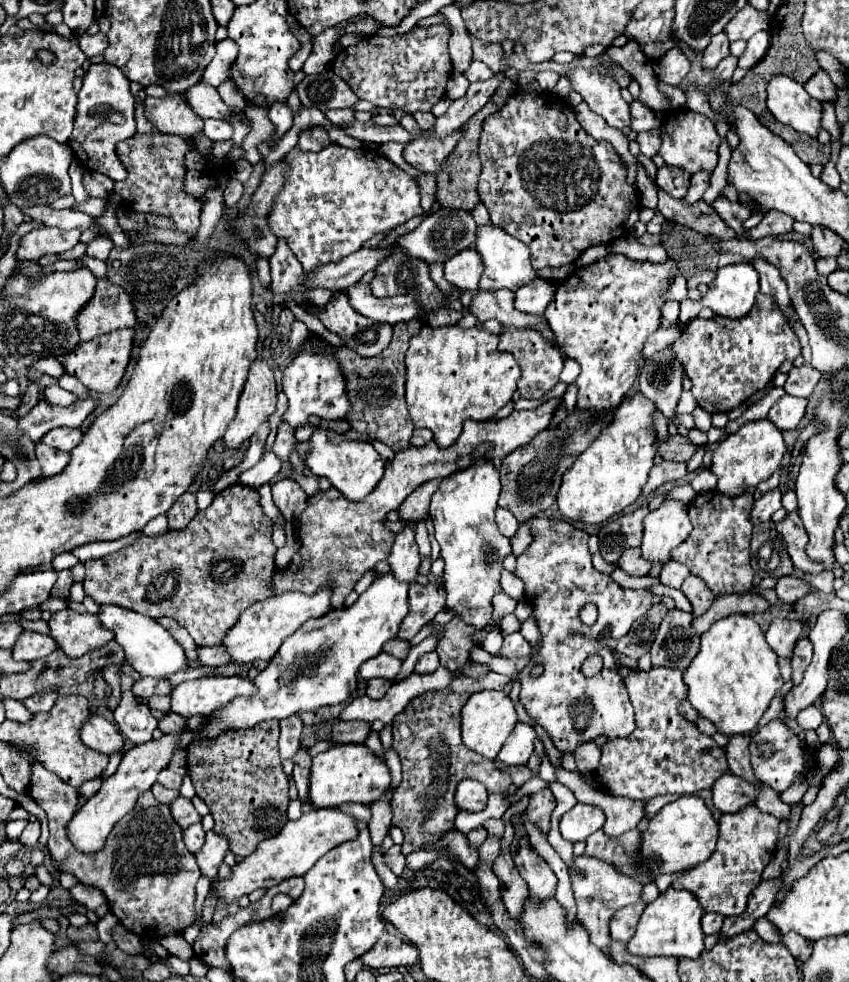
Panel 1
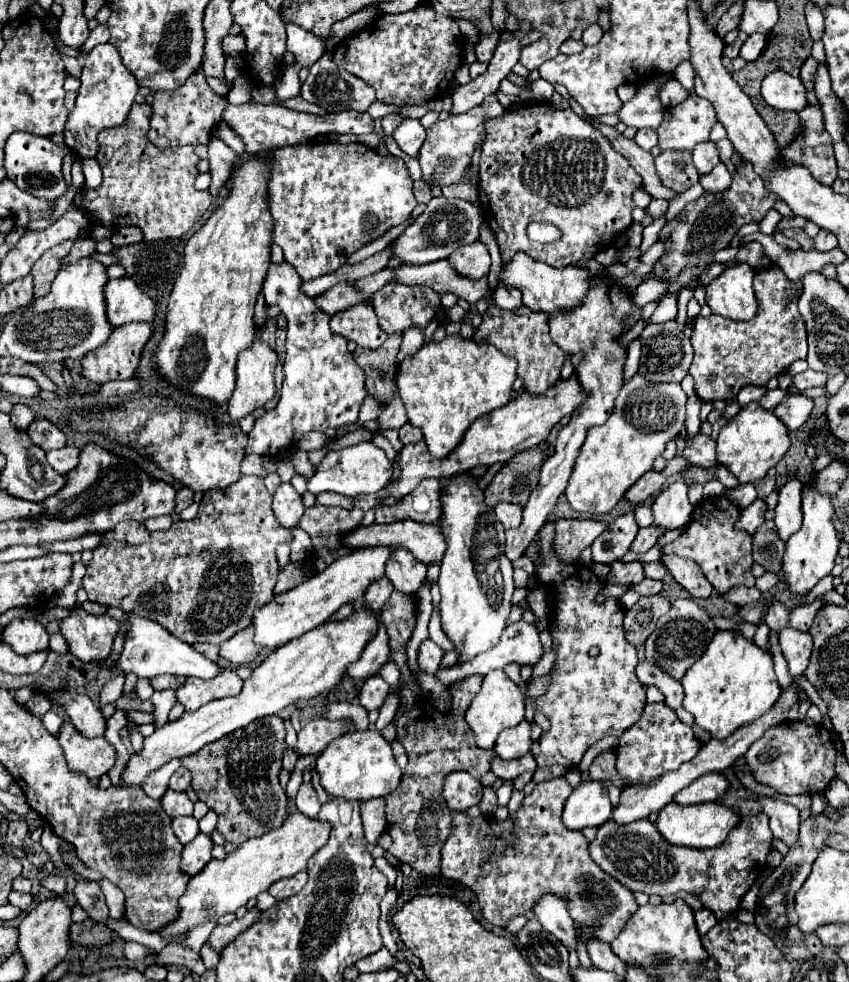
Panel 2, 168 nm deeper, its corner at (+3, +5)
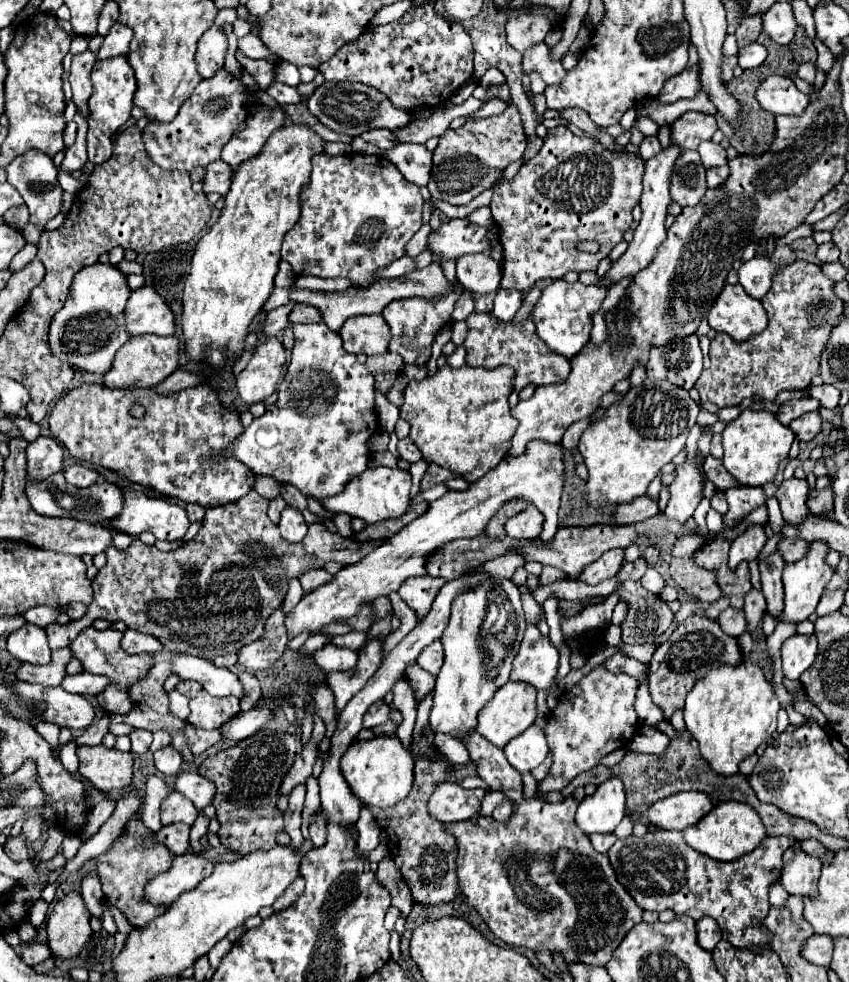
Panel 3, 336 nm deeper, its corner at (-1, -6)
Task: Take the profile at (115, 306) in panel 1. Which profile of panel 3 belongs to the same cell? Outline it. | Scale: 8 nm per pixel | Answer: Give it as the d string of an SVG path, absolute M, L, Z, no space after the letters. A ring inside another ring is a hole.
M141 287L137 291L131 291L131 297L125 307L125 317L127 317L129 335L143 335L143 333L173 335L175 333L171 309L151 287Z

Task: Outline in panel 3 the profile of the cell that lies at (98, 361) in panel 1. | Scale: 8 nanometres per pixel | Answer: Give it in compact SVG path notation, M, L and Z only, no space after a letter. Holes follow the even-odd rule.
M137 335L131 337L115 355L113 367L103 375L103 383L111 389L135 389L135 387L155 387L167 375L177 369L177 337L159 335Z

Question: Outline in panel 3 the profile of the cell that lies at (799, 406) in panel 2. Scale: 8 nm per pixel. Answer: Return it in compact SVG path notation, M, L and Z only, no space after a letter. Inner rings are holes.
M819 411L805 413L789 423L789 429L797 435L799 441L811 441L821 431L821 415Z

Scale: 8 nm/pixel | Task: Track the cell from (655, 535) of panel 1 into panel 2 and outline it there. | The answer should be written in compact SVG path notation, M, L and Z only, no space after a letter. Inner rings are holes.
M683 480L671 482L665 486L653 502L653 518L657 526L665 526L667 530L681 528L691 520L691 502L687 498L687 484Z

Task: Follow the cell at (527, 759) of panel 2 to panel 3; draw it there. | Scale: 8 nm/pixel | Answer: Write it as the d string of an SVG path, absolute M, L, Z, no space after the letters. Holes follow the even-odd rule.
M475 731L461 741L467 747L471 759L477 763L479 777L489 785L489 789L503 791L507 799L517 803L517 809L507 823L499 823L481 815L473 815L471 819L459 823L445 823L445 831L457 839L457 875L461 893L477 909L493 935L507 945L527 947L531 951L541 947L547 947L549 951L559 949L567 963L605 965L627 931L641 921L643 909L617 881L607 855L597 853L589 843L589 837L575 825L575 811L579 805L577 799L573 795L559 803L545 803L539 797L525 799L521 773L507 763L503 749L491 745Z

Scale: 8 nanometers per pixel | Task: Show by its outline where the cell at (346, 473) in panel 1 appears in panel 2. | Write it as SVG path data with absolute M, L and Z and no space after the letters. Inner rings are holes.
M361 442L337 452L329 452L323 462L317 466L315 476L307 482L307 490L317 496L321 492L337 492L343 496L359 496L359 494L375 494L383 490L393 474L393 462L387 460L385 452L377 448L373 442Z

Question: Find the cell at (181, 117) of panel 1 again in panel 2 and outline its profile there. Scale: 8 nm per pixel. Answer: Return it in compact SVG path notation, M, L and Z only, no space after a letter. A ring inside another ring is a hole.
M195 72L187 78L187 82L175 92L157 92L153 102L153 114L147 138L157 148L179 148L179 146L197 146L209 144L215 126L223 120L227 100L211 90L203 72Z

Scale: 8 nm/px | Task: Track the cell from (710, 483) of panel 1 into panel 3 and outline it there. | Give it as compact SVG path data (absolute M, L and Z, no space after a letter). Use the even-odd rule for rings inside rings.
M731 487L725 491L725 497L729 505L723 517L726 529L735 528L742 518L765 503L765 495L761 487Z

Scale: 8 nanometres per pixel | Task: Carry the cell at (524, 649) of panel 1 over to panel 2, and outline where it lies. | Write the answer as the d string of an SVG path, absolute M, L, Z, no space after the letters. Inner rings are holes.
M519 620L519 622L509 624L509 626L505 628L505 632L503 632L503 636L501 636L501 642L499 642L491 652L479 654L475 660L471 660L471 664L463 664L463 668L459 668L459 666L455 664L455 666L451 666L451 668L439 670L439 672L437 672L437 678L443 680L443 684L451 686L453 682L463 680L463 678L467 678L467 676L471 676L471 674L481 674L481 676L485 676L487 672L491 672L491 670L495 670L495 668L503 668L505 664L511 664L511 662L517 662L519 666L535 666L535 664L541 660L541 656L543 656L543 644L541 644L541 640L539 640L537 628L535 628L533 624L529 624L529 622Z

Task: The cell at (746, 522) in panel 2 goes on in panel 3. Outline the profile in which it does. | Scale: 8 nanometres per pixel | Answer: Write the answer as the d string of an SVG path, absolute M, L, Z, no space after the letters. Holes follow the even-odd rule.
M749 525L739 537L735 537L735 541L731 543L731 551L729 551L729 565L731 569L735 569L739 565L739 561L747 559L757 559L761 547L765 545L767 535L763 525Z

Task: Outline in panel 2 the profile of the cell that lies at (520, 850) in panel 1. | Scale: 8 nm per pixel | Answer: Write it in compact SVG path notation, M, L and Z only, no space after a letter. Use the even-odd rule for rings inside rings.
M545 896L539 904L535 904L533 912L537 914L541 926L551 932L563 946L577 950L577 934L563 900L557 896Z

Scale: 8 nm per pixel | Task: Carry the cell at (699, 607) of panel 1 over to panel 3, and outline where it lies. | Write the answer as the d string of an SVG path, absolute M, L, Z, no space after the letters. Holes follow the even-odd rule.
M673 559L669 573L685 593L701 603L715 603L721 597L715 575L707 569L697 567L693 559Z

